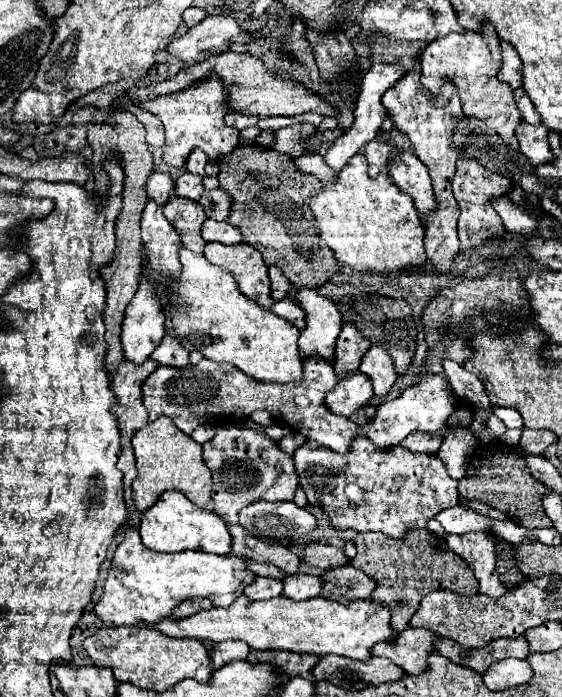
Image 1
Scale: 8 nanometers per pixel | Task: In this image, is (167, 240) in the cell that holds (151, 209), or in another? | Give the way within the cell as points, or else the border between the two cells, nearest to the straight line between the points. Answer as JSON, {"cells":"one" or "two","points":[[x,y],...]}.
{"cells":"one","points":[[155,234]]}

